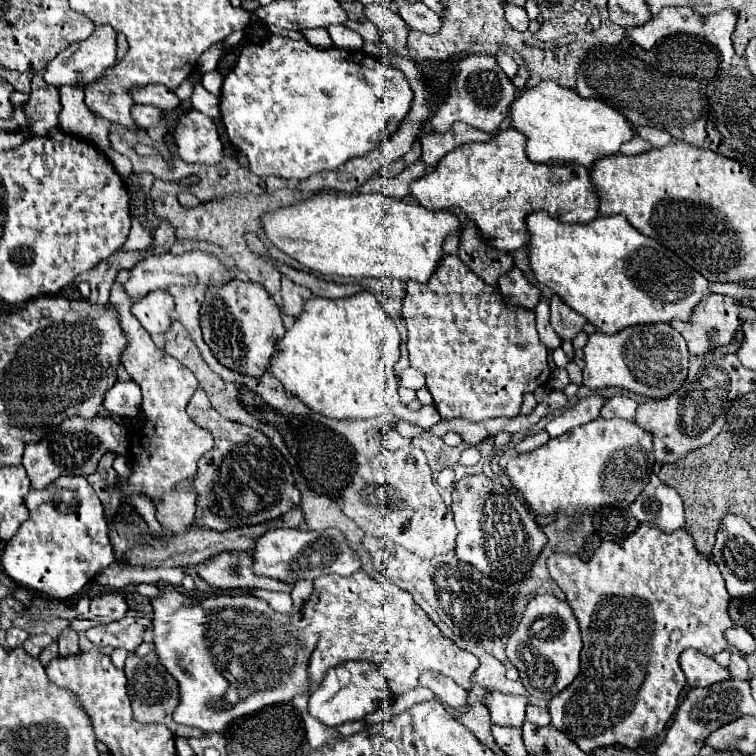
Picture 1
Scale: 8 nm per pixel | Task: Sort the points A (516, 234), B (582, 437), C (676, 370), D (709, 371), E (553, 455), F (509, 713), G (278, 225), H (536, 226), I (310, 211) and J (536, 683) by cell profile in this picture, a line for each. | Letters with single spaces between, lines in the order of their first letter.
A
B E
C
D
F
G I
H
J

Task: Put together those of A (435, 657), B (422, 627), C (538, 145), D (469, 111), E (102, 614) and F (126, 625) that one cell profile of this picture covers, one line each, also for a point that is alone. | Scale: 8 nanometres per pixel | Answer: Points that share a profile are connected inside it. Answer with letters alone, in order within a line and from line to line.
A B
C
D
E
F

